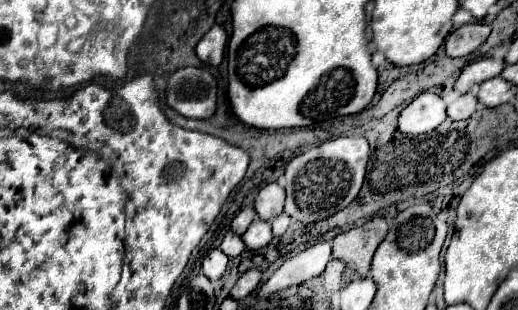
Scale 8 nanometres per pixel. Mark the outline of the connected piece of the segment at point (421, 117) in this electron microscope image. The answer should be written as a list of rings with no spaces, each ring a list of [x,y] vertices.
[[[420,93],[398,117],[398,129],[420,135],[436,129],[446,119],[446,103],[434,93]]]

